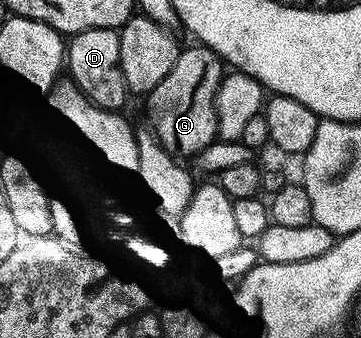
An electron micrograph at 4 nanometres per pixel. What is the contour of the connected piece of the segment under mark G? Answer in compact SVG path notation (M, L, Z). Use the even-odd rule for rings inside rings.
M193 45L178 54L171 73L147 93L149 99L149 123L158 143L170 153L178 156L196 157L218 138L217 90L223 78L221 56L204 45Z

